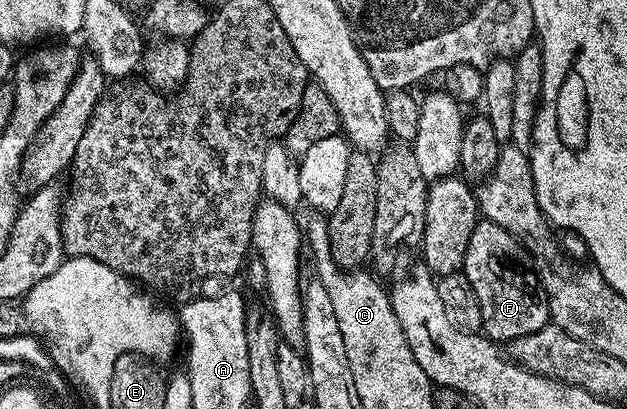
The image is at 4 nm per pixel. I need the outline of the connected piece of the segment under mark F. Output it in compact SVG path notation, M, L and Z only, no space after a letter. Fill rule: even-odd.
M478 220L471 239L467 242L463 272L471 283L471 290L478 300L482 316L480 332L494 343L508 343L539 331L550 324L548 299L536 284L525 281L521 273L505 266L505 252L516 250L518 243L499 223ZM502 341L502 342L501 342Z

